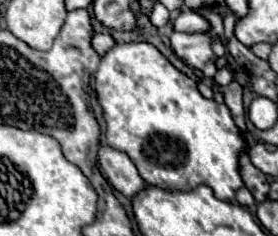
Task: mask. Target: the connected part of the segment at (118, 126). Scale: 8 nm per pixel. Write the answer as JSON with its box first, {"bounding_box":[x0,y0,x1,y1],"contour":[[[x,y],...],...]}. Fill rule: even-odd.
{"bounding_box":[95,43,245,201],"contour":[[[123,43],[109,49],[101,57],[95,79],[97,79],[95,85],[97,101],[103,109],[103,117],[107,123],[105,133],[107,143],[119,151],[125,151],[139,169],[139,175],[147,183],[173,191],[189,191],[205,183],[213,189],[217,199],[223,201],[235,199],[237,189],[243,187],[239,175],[239,153],[245,147],[245,141],[227,105],[219,105],[213,99],[205,99],[197,91],[197,83],[185,73],[177,71],[151,43]],[[157,141],[159,145],[163,145],[163,151],[157,145]],[[159,155],[167,157],[163,165],[159,165],[161,163]]]}

